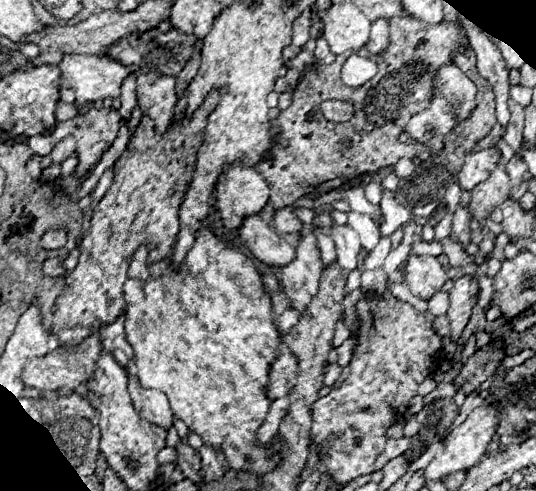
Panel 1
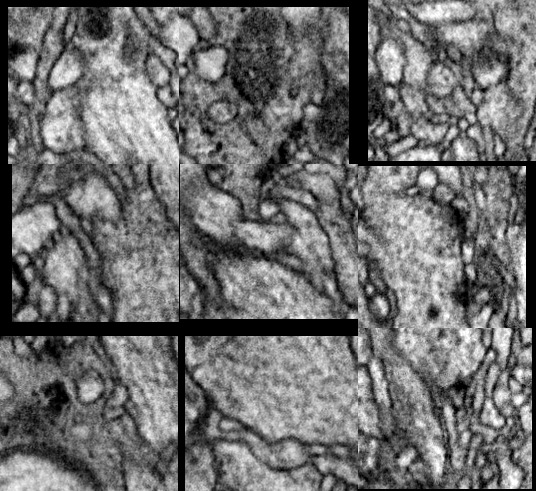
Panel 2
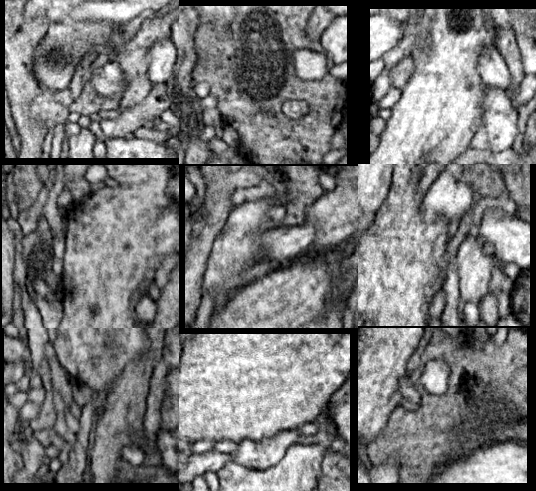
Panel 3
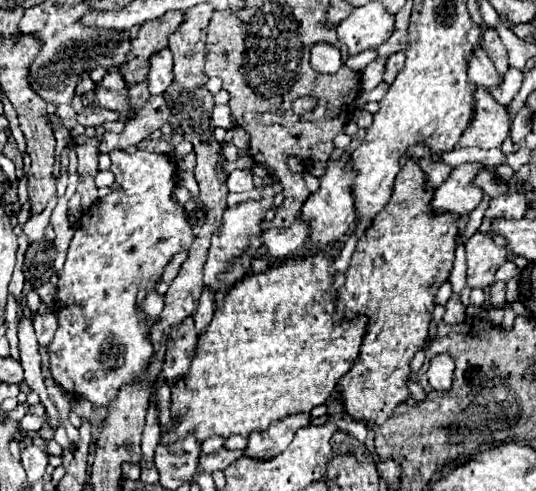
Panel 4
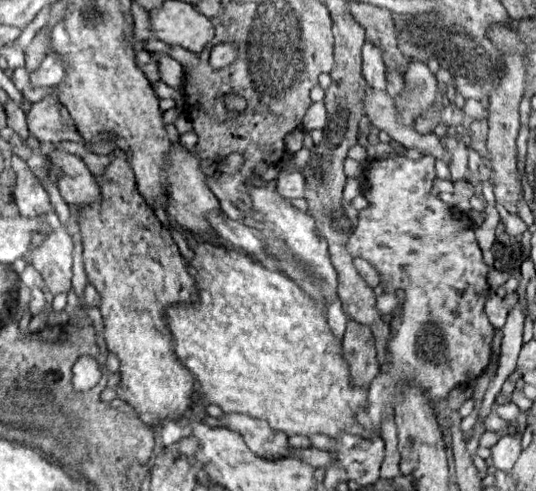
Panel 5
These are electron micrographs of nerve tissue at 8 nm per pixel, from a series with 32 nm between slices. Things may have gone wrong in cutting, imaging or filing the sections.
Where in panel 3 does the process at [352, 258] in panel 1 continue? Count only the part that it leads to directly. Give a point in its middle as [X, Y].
[246, 178]

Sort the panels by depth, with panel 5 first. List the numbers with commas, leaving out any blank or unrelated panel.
5, 4, 3, 2, 1

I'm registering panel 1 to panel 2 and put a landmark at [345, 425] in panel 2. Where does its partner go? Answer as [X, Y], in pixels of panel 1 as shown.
[213, 419]

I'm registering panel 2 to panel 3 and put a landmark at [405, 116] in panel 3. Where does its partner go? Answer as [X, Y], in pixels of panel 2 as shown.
[152, 116]

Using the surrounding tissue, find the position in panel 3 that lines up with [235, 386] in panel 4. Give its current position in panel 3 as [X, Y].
[225, 394]

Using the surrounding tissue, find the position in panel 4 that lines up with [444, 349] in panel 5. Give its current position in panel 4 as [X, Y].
[96, 361]

